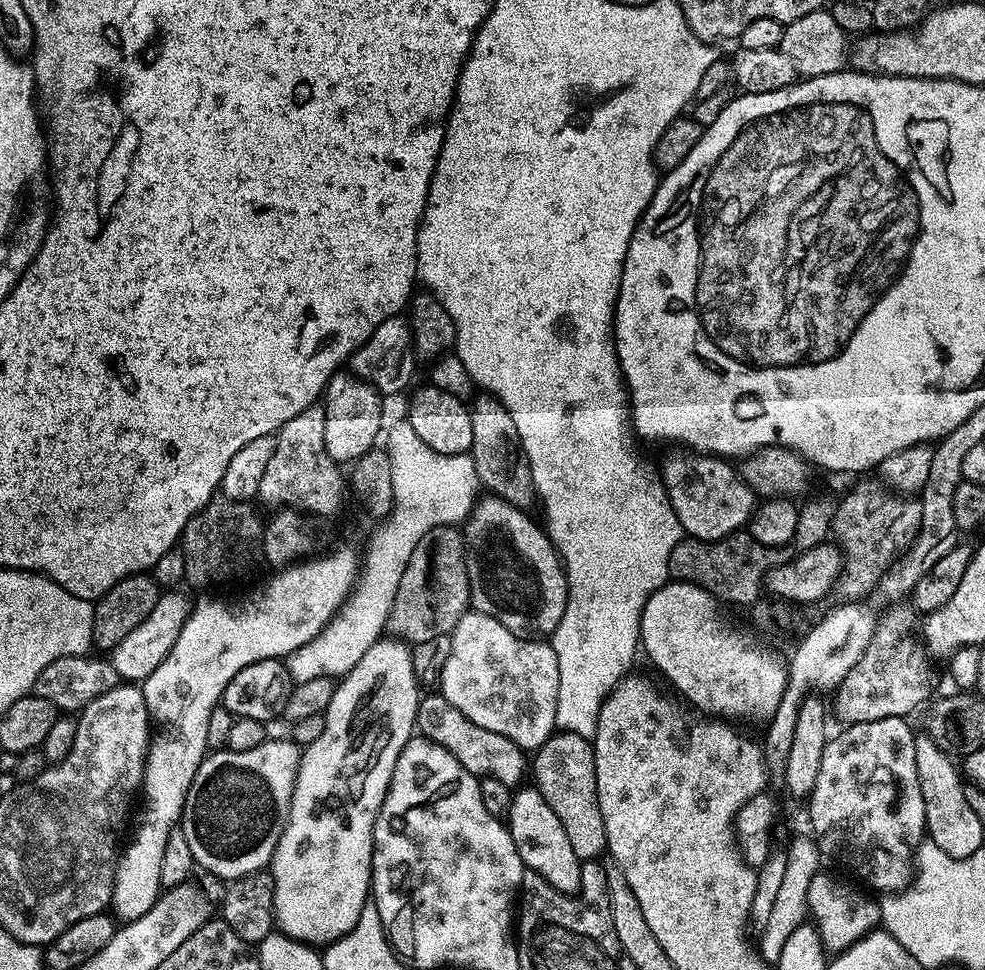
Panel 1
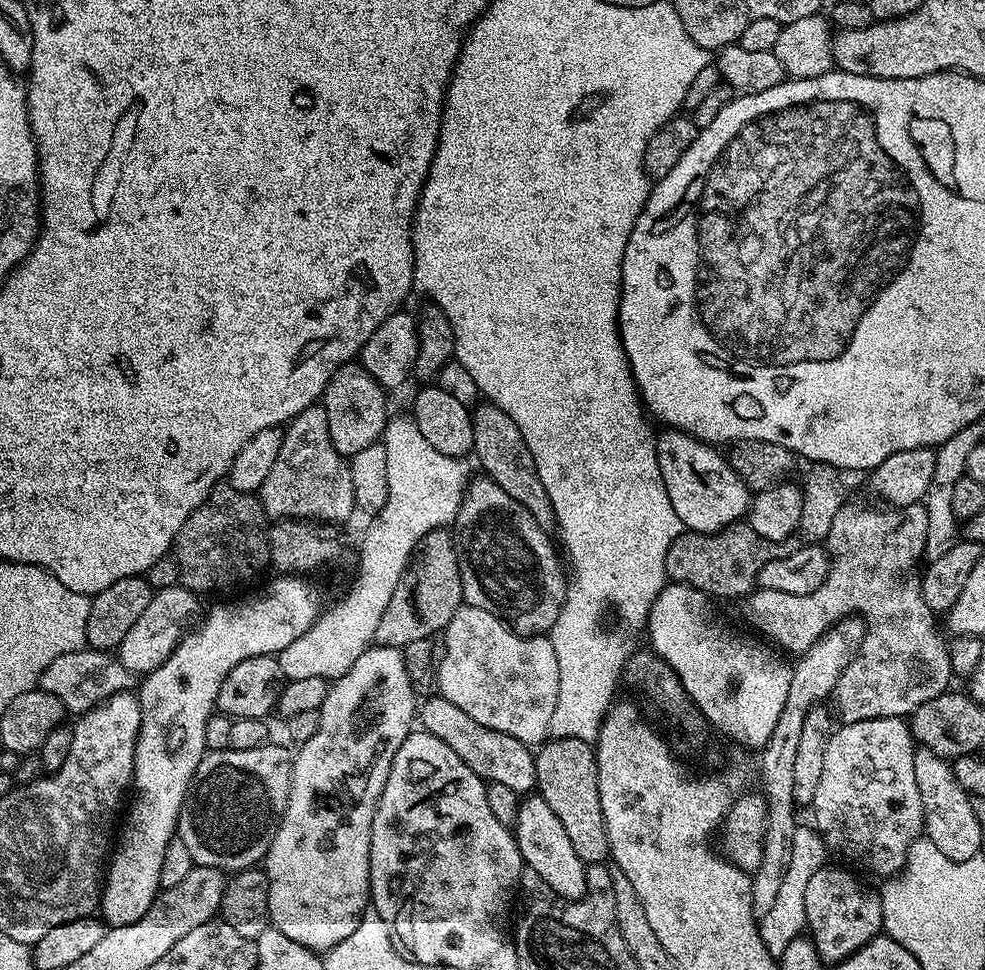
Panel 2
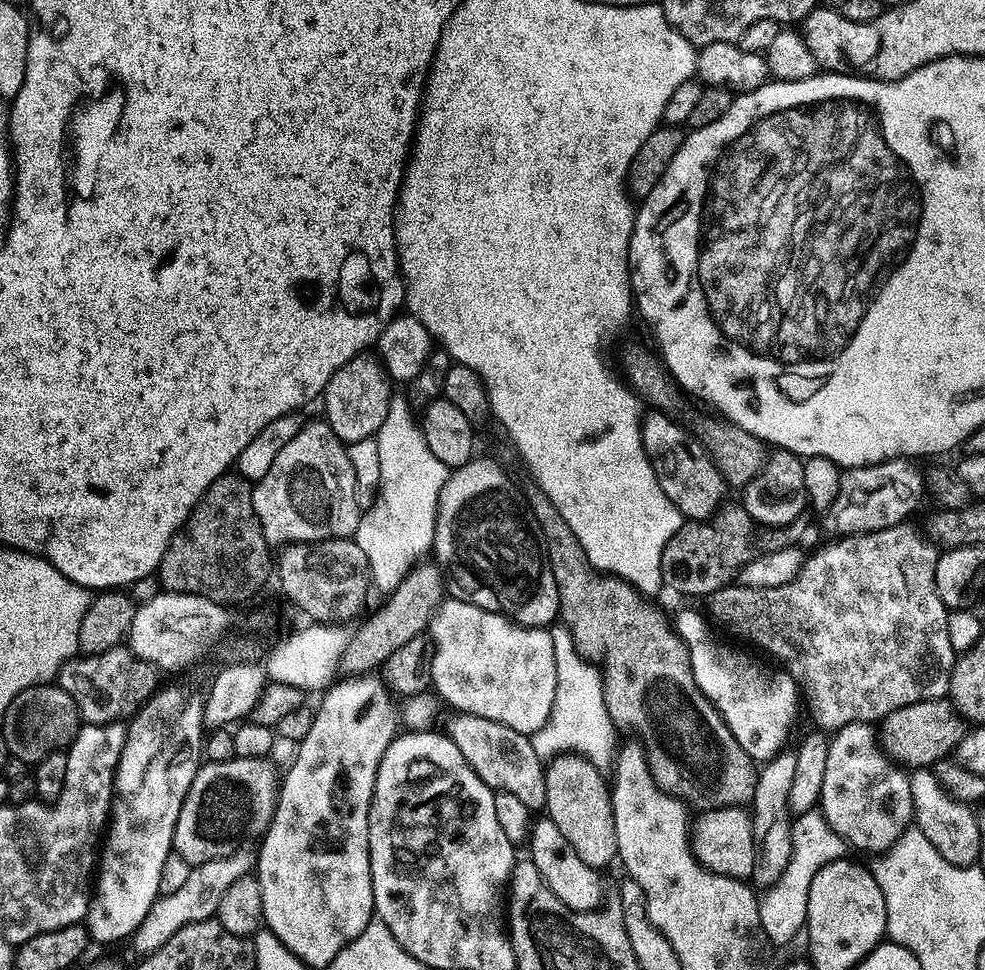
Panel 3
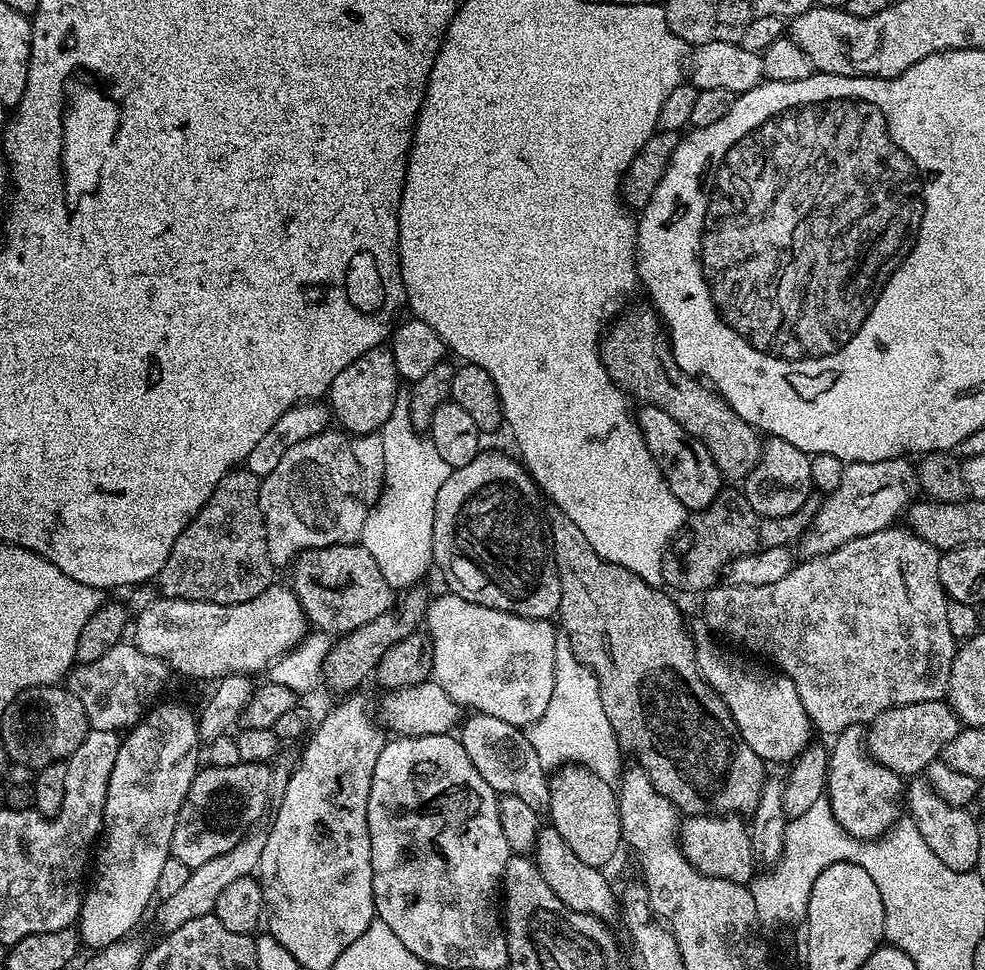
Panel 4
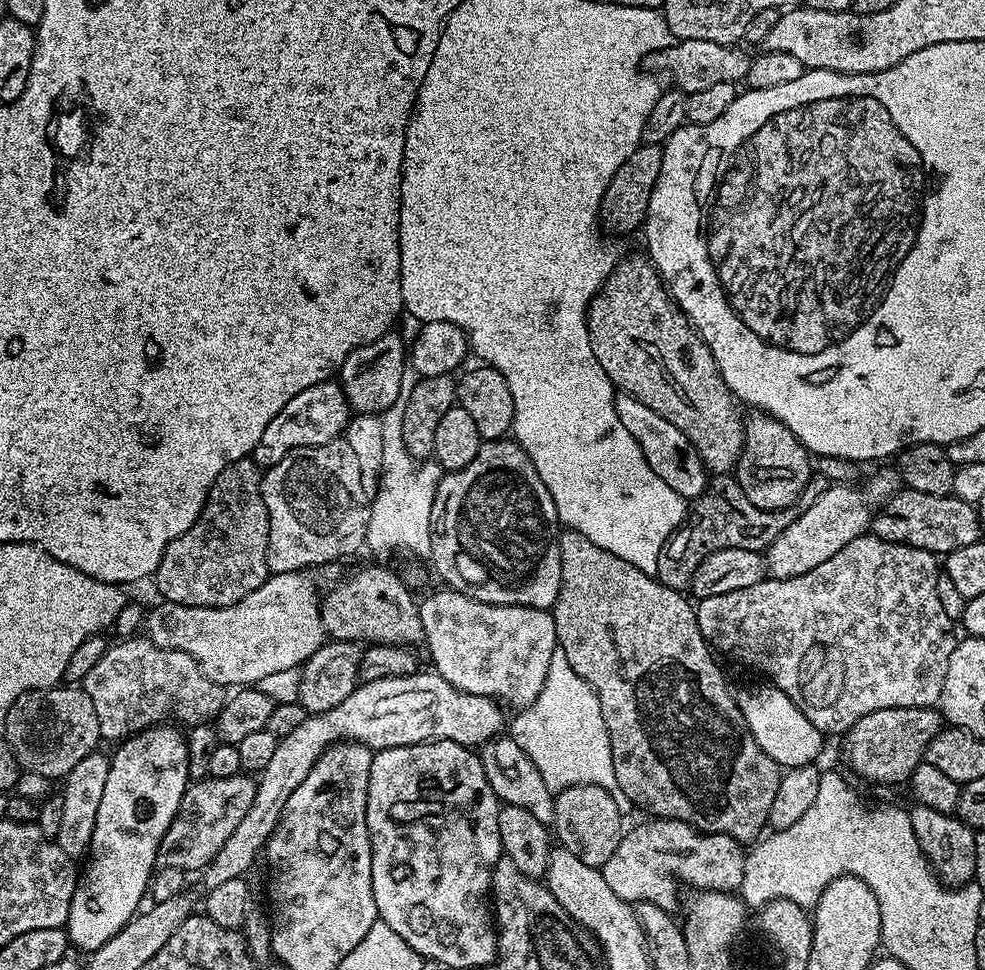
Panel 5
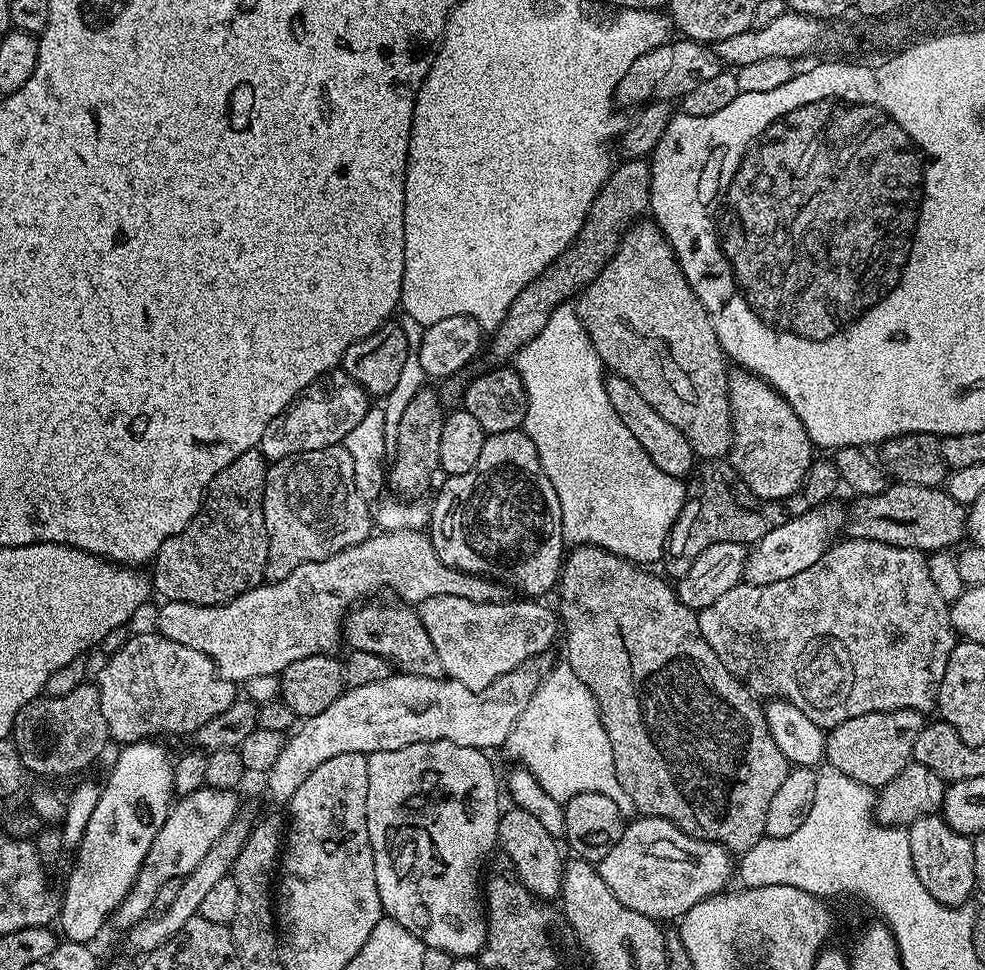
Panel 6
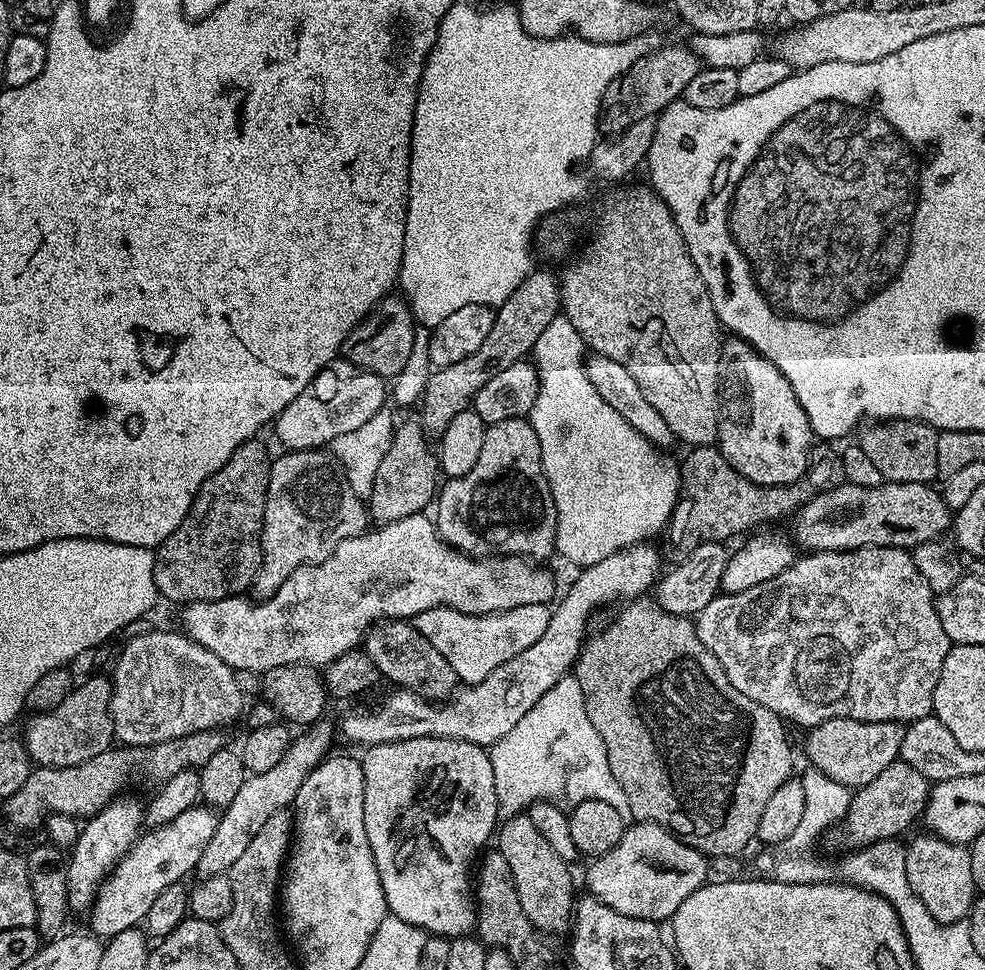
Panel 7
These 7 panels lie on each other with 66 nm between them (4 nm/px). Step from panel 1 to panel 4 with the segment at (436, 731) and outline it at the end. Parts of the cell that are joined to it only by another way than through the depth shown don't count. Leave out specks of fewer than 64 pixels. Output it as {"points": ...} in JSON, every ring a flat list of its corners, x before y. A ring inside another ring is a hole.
{"points":[[472,714,459,725,458,739,466,750,466,758,474,762,474,770,486,778,486,782,500,796,522,798,530,807,537,810,547,809,550,802,549,769,538,762,534,746,530,746,527,731,502,722,502,718,490,718]]}

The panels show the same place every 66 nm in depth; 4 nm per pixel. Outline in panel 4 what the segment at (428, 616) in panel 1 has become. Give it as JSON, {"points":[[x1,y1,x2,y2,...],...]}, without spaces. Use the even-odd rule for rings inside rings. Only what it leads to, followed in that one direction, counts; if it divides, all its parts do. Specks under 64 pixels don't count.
{"points":[[413,586,403,593,404,601,399,601,398,607,386,614,382,614,374,622,366,622,366,626,358,626,354,631,341,635,340,640,331,645,328,656,324,659,322,671,322,684,332,692,339,694,353,693,364,679,375,673,376,666,382,654,390,650,396,642,402,642,402,638,411,636,425,623,428,614,430,596,423,592,422,587]]}

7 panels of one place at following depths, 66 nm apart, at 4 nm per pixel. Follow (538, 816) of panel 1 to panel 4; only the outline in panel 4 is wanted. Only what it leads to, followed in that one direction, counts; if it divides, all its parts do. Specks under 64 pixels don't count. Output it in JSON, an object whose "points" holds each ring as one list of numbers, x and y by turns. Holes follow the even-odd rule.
{"points":[[541,827,536,839,534,859,536,869,542,874,542,878,546,878,546,886,550,886,550,890,554,890,554,894,558,894,558,898,570,910,589,912,605,922,611,921,612,915,617,915,618,896,615,891,612,893,612,888,604,877,605,873,594,866,586,866,586,862,582,862,582,858,578,858,578,854,574,854,574,850,566,846,566,841,556,828]]}

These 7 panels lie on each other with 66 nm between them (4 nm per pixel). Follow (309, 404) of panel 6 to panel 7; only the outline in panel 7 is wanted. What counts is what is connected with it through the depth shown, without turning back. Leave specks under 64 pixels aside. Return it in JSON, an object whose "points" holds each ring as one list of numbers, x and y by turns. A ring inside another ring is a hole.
{"points":[[334,359,312,379,310,386,306,386,294,398,294,402,286,406,286,410,279,413,274,421,276,436,287,451,311,451,327,447,343,434,358,430,363,423,368,422,378,410,385,407,386,398,388,400,388,386,383,377,362,371,349,360]]}

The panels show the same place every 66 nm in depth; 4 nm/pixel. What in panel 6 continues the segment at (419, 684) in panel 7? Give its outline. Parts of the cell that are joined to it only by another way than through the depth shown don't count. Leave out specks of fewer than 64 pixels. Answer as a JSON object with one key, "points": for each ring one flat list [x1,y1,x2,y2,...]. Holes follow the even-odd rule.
{"points":[[376,602,361,603,345,616,342,636,346,644,348,640,349,649,378,654,378,658,386,658,386,662,391,664,393,669,406,676,443,677,442,658,438,658,438,650,434,650,434,642,430,642,426,626,422,626,419,611,400,602,372,603]]}

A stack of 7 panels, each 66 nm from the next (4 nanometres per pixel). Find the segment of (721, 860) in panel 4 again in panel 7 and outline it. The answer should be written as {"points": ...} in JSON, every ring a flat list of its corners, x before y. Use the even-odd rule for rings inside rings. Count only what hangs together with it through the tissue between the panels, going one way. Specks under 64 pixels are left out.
{"points":[[632,822,625,827,620,844,614,850,595,857,585,874,587,891,610,910,626,914,630,918,642,918,653,922,671,921,673,914,704,884,709,883,709,857,686,846,670,830,657,824]]}

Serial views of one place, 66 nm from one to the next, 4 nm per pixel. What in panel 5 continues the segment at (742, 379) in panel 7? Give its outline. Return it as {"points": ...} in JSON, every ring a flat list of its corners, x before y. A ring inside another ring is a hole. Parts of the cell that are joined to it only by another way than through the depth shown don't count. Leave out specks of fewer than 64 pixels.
{"points":[[752,414,744,422,744,450,734,475,746,498,763,512,777,512,796,502,814,474,814,460,804,443,780,420,767,414]]}

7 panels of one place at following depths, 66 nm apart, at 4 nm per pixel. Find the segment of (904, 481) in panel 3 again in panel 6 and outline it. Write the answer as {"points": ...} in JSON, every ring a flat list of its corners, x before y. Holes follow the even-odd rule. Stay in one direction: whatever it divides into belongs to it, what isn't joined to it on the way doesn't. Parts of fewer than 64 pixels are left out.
{"points":[[836,502,819,504,806,514,788,519,785,524,770,530,770,534,751,545,744,567,743,583,766,586,770,582,782,582,786,578,794,578,794,574,802,574,802,570,814,566,814,562,818,562,818,558,822,558,822,554,832,547,841,535,840,528,842,532,845,524,845,509,843,512]]}

